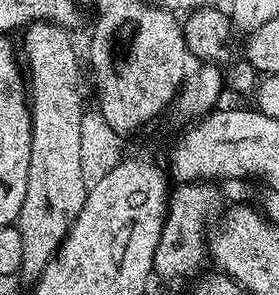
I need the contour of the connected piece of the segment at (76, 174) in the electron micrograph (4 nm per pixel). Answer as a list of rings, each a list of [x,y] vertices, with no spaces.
[[[48,21],[34,22],[22,30],[23,49],[21,45],[21,61],[25,66],[25,80],[29,86],[29,104],[31,106],[31,130],[33,131],[33,143],[29,151],[29,179],[25,183],[25,203],[21,203],[21,211],[19,212],[18,227],[21,231],[22,244],[22,260],[23,267],[21,270],[22,276],[37,279],[45,271],[45,267],[59,252],[63,241],[67,238],[67,233],[73,227],[73,223],[77,219],[77,215],[81,215],[81,207],[85,207],[85,199],[89,188],[89,177],[85,174],[85,167],[81,163],[80,148],[81,148],[81,121],[85,110],[83,104],[83,81],[79,78],[79,57],[75,54],[75,45],[71,42],[72,34],[66,29],[62,29],[59,25],[50,25]]]

